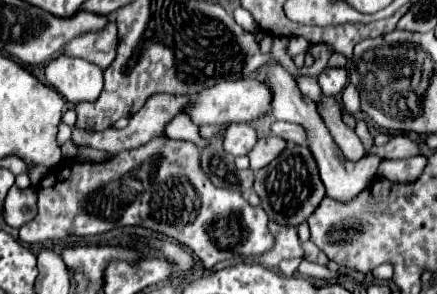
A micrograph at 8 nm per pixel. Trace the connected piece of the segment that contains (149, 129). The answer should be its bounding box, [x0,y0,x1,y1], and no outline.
[71,93,186,155]

